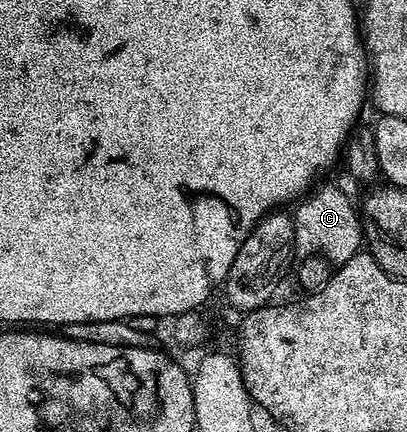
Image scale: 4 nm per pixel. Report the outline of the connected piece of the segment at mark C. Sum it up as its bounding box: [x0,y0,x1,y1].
[294,184,362,266]

